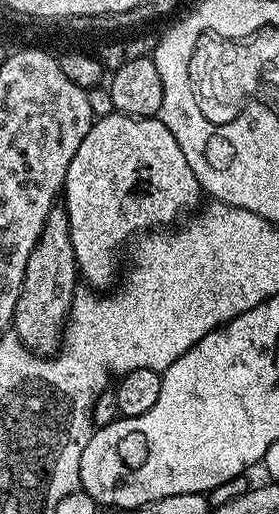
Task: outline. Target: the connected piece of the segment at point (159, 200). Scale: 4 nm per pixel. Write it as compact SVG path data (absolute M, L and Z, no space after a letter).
M114 113L98 118L71 157L63 188L63 206L80 278L93 289L112 288L118 278L117 254L125 242L150 229L176 224L202 199L201 182L191 173L179 141L160 117L139 119Z

